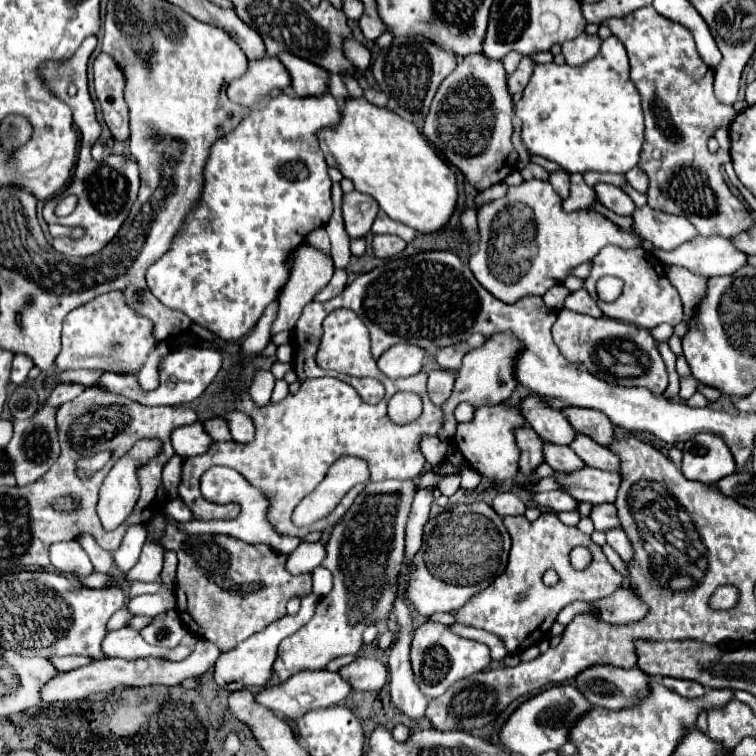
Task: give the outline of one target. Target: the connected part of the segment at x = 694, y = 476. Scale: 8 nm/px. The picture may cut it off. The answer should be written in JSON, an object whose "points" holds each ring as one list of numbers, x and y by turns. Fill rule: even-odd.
{"points":[[698,434,696,438,686,442,682,452,682,472,690,480,712,484,728,474,734,474,736,470,726,442,722,442,722,438,714,434]]}

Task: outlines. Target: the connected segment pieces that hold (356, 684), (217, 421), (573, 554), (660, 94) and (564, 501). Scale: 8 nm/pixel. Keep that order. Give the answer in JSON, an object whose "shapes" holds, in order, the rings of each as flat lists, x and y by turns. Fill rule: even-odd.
{"shapes":[[[356,658,348,666,338,670,342,680,346,680,354,690,380,690,388,680,388,670,380,660]],[[208,418,208,420,204,420,202,422,204,424,204,430,208,432,208,436,212,436,216,442,218,440,230,440,232,436,230,436,230,430,228,430,228,426,226,426,226,422,222,420,222,418]],[[578,546,570,552,570,561,576,570,583,570,592,561,592,556,587,548]],[[652,6,640,8,632,14,626,14,622,18,608,18,602,22,602,26,608,26,612,34,622,40,628,58,630,58,630,78,636,84,640,96,642,96,642,108,646,118,646,140,642,146,640,162,638,166,648,174,648,206,654,210,670,212,676,216,688,218,700,236,726,236,734,238,754,226,754,220,748,212,748,208,730,192,728,184,724,182,724,176,720,172,720,164,714,158,714,154,708,150,706,142,714,134,716,128,728,128,730,122,736,116,736,110,732,106,724,106,716,100,712,82,714,74,712,68,702,62,702,58,696,52,694,38,690,30,686,30,682,24,672,22,664,16,660,16]],[[554,490,554,492,544,492,544,494,534,494,532,496,534,502,538,506,544,506,552,512,564,512,564,510,578,510,578,502,574,498,570,498,566,492,562,490]]]}

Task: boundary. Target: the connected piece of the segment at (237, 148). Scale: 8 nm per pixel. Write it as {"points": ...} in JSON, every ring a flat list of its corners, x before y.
{"points":[[280,92,278,96,272,96,264,108,250,110,248,118,242,118,242,122,230,134,226,134,218,142,214,142,214,146,210,148,206,168,204,168,204,188,202,188,200,200,196,202,196,206,186,216,186,220,180,226,176,238,172,238,172,244,170,244,170,250,166,250,166,256,162,256,158,262,154,262,146,272,148,288,152,290,152,294,160,302,164,302,164,306,184,312,192,322,200,324,202,328,208,328,210,332,218,334,226,342,236,342,254,328,254,324,262,316,264,308,272,300,278,298,280,288,284,288,284,284,288,282,290,272,288,272,286,264,288,264,292,252,306,242,306,234,310,234,310,230,326,226,326,222,332,214,332,200,330,200,332,182,330,182,330,176,328,176,328,166,324,162,322,150,320,150,318,140,316,140,316,132,322,130,322,128,332,126,334,122,338,122,338,116,340,116,338,114,338,104,330,94,322,94,322,98,298,98,298,96,290,96,286,92]]}

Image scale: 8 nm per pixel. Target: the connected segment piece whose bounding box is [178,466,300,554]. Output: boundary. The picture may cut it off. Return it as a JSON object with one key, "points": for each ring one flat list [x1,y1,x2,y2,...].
{"points":[[224,466,210,468,200,479,200,489,207,500,219,504,238,503,242,507,242,512,240,512,238,518,224,520,224,522,198,522,198,520,180,522,178,524,180,532,184,532,184,534,230,534,230,536,234,536,234,538,238,538,242,542,248,542,248,544,266,544,272,550,278,550,280,554,290,554,300,544,300,538,278,536,274,532,274,528,266,520,266,504,268,504,268,500,262,496,262,492,258,488,250,486,236,470,224,468]]}

